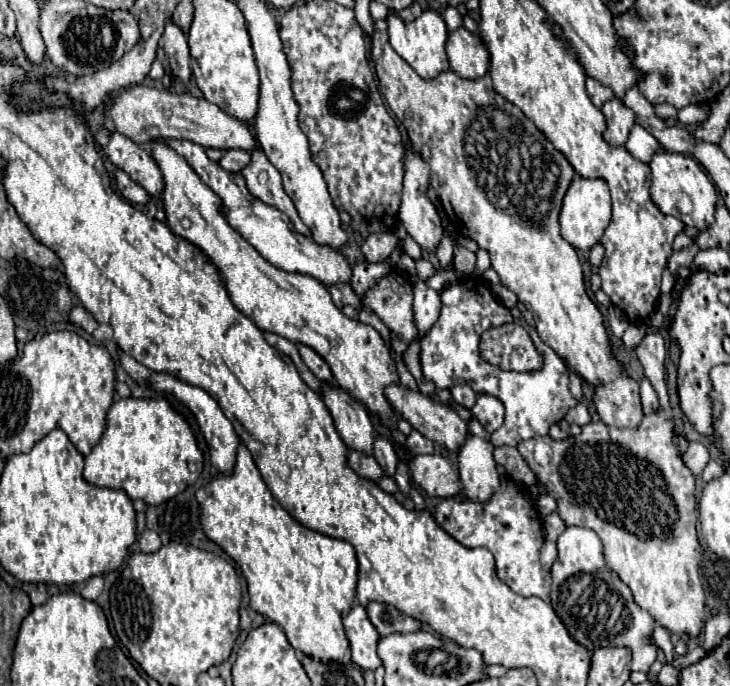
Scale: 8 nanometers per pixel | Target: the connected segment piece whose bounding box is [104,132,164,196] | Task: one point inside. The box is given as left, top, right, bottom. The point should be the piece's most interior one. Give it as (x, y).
(138, 163)

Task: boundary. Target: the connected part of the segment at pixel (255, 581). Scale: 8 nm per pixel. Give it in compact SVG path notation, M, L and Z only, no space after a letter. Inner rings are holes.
M240 444L238 448L238 460L234 470L230 474L216 476L206 488L196 492L196 498L202 506L202 528L206 536L214 540L240 566L246 578L250 608L280 624L288 636L288 642L302 654L320 662L354 666L350 660L350 644L342 624L342 618L350 612L354 604L358 582L358 560L352 544L318 534L296 522L274 500L244 444Z

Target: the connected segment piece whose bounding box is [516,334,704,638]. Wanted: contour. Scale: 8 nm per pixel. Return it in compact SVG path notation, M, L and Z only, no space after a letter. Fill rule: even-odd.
M646 334L636 348L636 356L644 366L646 378L652 382L660 398L660 410L652 416L644 416L642 424L636 430L610 430L610 426L606 426L604 422L590 422L582 426L582 432L578 436L568 436L566 440L552 440L550 436L546 436L546 442L552 448L550 462L546 466L538 464L532 456L536 438L520 442L516 448L528 462L530 470L536 474L538 484L556 500L556 512L564 520L564 524L568 518L568 522L572 522L574 526L586 526L600 536L604 544L606 564L632 590L636 604L640 604L640 608L644 608L658 624L662 624L670 632L696 638L704 624L704 588L698 574L702 550L696 536L696 480L684 466L672 442L674 420L664 382L666 346L662 336Z

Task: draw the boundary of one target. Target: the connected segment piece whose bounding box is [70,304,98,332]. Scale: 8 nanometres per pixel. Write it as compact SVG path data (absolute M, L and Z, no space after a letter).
M78 304L76 308L72 308L72 312L70 312L70 320L72 320L74 324L82 326L86 332L94 332L94 330L98 328L98 322L92 318L92 314L90 314L82 304Z

